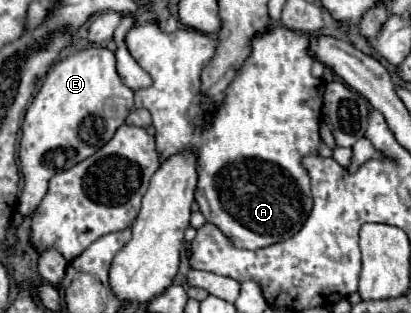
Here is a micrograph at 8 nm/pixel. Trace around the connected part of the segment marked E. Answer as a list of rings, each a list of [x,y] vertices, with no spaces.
[[[86,47],[52,65],[22,123],[18,157],[24,189],[18,199],[18,213],[24,219],[40,205],[50,177],[84,161],[112,139],[134,105],[132,97],[132,89],[128,89],[116,73],[114,53],[106,47]]]

